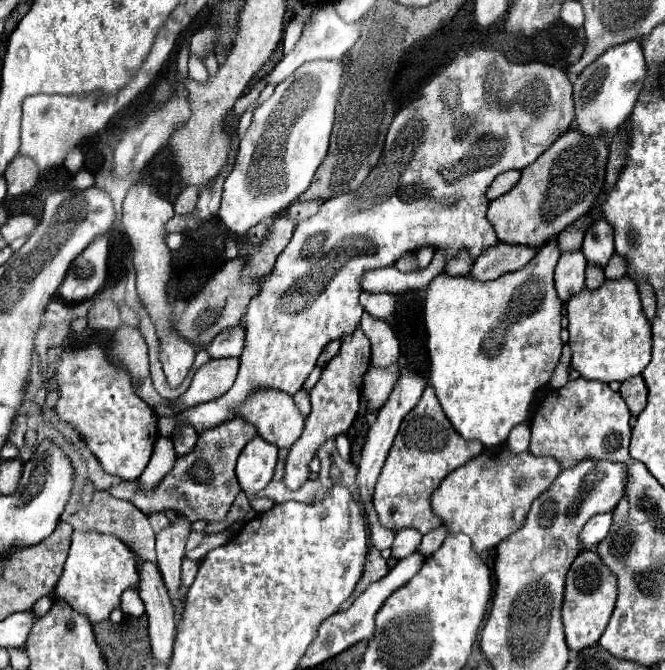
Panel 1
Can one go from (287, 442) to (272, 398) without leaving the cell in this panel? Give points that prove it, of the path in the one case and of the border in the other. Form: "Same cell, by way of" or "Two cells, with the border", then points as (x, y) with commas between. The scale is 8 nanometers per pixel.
Same cell, by way of (277, 421)

